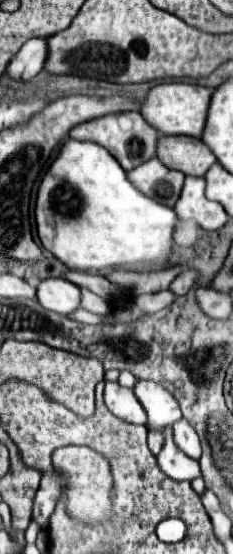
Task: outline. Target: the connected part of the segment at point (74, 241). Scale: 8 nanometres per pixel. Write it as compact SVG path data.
M68 139L40 183L36 223L42 245L72 271L162 267L172 255L176 213L138 191L112 155L90 141Z

